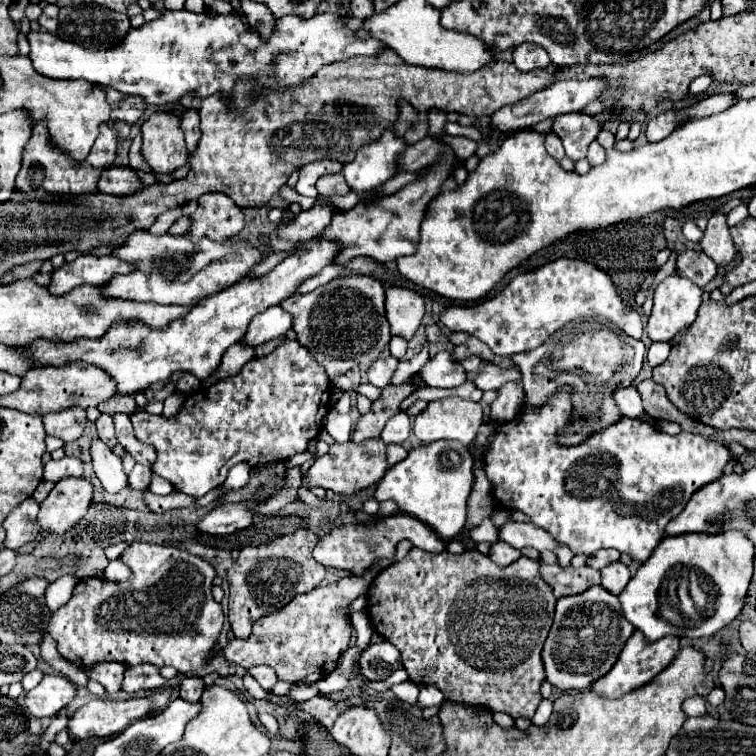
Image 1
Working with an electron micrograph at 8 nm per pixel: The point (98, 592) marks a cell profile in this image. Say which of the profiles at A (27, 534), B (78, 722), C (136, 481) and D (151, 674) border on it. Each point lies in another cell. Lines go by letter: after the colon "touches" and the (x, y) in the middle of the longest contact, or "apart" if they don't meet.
A: apart
B: apart
C: apart
D: touches (145, 663)

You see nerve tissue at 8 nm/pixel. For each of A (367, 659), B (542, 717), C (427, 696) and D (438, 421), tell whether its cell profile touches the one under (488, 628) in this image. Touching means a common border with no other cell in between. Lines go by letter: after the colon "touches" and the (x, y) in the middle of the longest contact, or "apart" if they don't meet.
A: touches (394, 646)
B: touches (536, 709)
C: touches (437, 689)
D: apart

